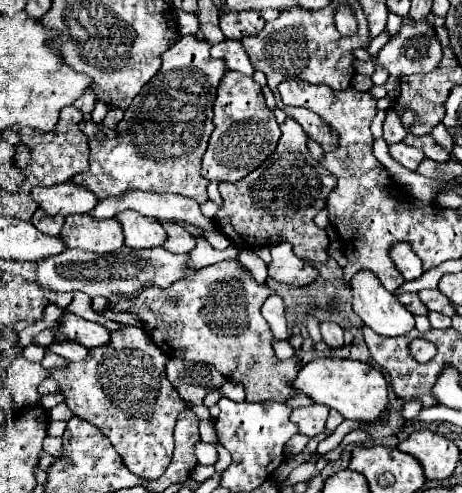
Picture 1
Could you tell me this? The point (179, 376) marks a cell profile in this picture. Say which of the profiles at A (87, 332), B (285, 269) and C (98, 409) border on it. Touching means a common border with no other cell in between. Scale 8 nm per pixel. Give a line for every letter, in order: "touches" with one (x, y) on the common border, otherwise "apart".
A: apart
B: apart
C: touches (171, 382)

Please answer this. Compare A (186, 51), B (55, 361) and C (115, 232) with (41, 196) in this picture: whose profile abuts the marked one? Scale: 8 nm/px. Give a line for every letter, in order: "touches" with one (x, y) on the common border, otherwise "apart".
A: touches (85, 189)
B: apart
C: touches (76, 213)

